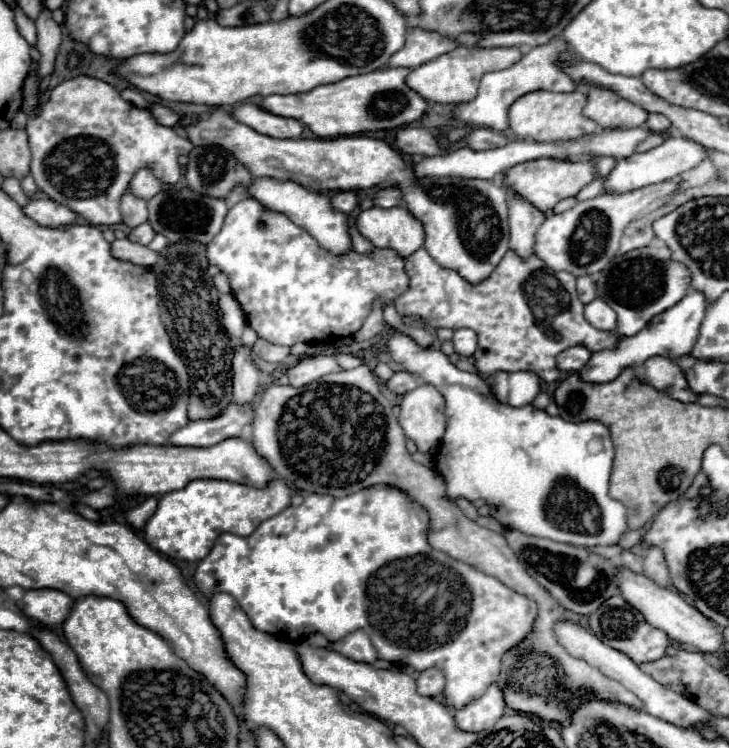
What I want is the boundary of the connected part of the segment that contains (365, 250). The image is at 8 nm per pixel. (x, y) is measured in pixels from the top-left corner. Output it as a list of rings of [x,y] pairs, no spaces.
[[[350,219],[350,235],[352,235],[352,245],[354,245],[354,251],[360,253],[360,255],[368,255],[372,253],[372,243],[366,241],[354,227],[354,219]]]

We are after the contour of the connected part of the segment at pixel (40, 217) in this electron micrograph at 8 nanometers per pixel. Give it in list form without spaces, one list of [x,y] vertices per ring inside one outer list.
[[[48,197],[30,199],[30,203],[24,207],[24,213],[30,219],[34,219],[38,225],[52,227],[52,229],[72,225],[78,219],[78,213],[74,213],[70,207],[66,207],[62,203],[56,203]]]

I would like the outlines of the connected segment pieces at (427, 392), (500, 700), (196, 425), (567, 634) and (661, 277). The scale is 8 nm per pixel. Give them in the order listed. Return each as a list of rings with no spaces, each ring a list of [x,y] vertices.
[[[420,385],[408,391],[400,403],[400,425],[420,453],[430,453],[444,435],[446,417],[442,413],[444,397],[432,385]]]
[[[492,683],[480,697],[458,709],[454,717],[458,727],[462,727],[464,731],[484,731],[504,715],[504,709],[506,703],[502,687],[498,683]]]
[[[230,403],[226,411],[214,419],[206,421],[190,421],[186,427],[174,431],[170,435],[168,445],[174,447],[210,447],[216,445],[228,437],[238,437],[242,427],[252,423],[254,405],[250,407],[238,407],[236,403]]]
[[[562,619],[554,625],[554,635],[558,639],[558,643],[568,651],[568,655],[576,657],[576,659],[582,659],[586,661],[588,665],[596,667],[602,675],[606,675],[608,679],[614,679],[618,683],[622,683],[628,691],[632,691],[644,705],[644,711],[658,717],[658,719],[664,719],[664,721],[670,721],[678,727],[692,727],[692,725],[698,725],[698,723],[708,723],[708,719],[712,717],[708,711],[704,711],[702,707],[698,707],[694,701],[686,699],[684,695],[678,695],[676,691],[670,691],[668,687],[660,685],[658,681],[654,681],[650,675],[642,673],[640,667],[626,655],[622,655],[620,651],[612,649],[612,647],[606,647],[590,629],[582,627],[580,623],[572,621],[572,619]]]
[[[648,245],[616,257],[608,271],[596,277],[598,297],[604,299],[618,315],[618,333],[636,335],[642,331],[650,319],[672,305],[676,305],[690,289],[692,273],[684,263],[672,259],[668,245]]]

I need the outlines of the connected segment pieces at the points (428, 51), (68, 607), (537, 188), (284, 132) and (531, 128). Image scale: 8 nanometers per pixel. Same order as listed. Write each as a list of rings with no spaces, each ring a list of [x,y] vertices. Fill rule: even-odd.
[[[412,27],[412,29],[408,29],[404,49],[400,49],[398,53],[394,53],[390,57],[388,67],[410,67],[410,69],[414,69],[422,63],[436,59],[438,55],[442,55],[446,51],[452,51],[458,45],[472,47],[476,41],[478,39],[474,39],[474,35],[460,35],[456,41],[450,41],[450,39],[442,39],[440,35]]]
[[[36,589],[26,591],[20,601],[20,609],[30,619],[40,621],[46,627],[56,627],[64,623],[74,607],[74,599],[56,589]]]
[[[534,159],[520,165],[514,165],[506,171],[506,185],[512,187],[518,195],[522,195],[526,201],[534,203],[540,211],[552,209],[558,201],[566,197],[574,197],[582,187],[592,183],[598,177],[596,173],[596,161],[572,161],[572,159]]]
[[[256,103],[236,105],[232,117],[262,135],[270,135],[274,139],[298,139],[302,135],[302,123],[288,117],[278,117]]]
[[[532,91],[516,99],[510,107],[510,129],[520,139],[532,141],[566,141],[580,139],[598,131],[598,125],[582,115],[586,105],[586,95],[582,91],[572,93],[552,93],[552,91]]]

